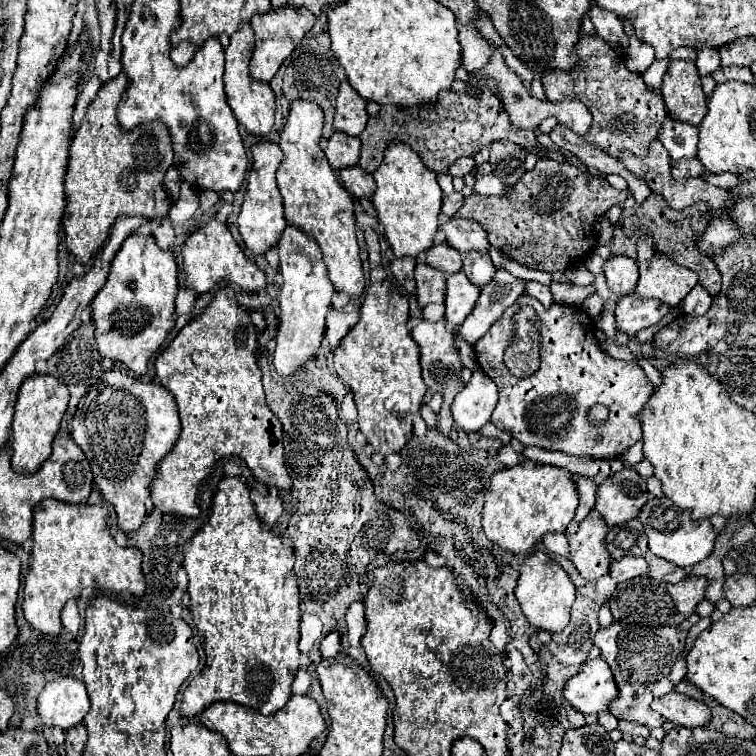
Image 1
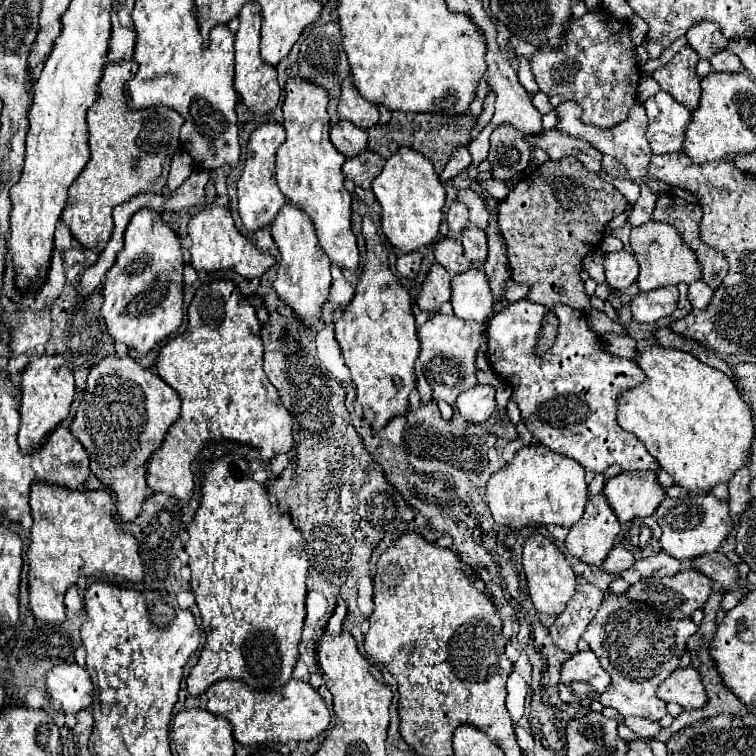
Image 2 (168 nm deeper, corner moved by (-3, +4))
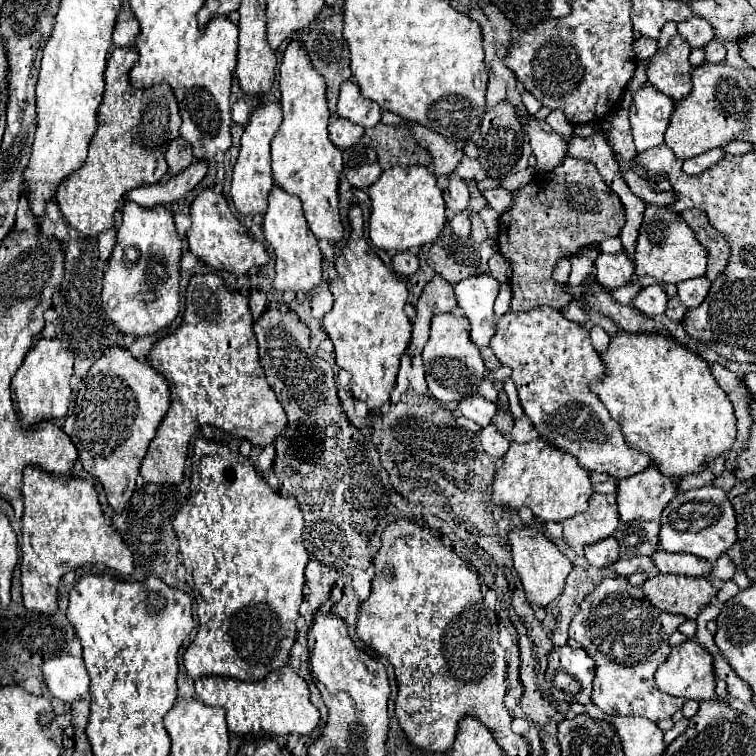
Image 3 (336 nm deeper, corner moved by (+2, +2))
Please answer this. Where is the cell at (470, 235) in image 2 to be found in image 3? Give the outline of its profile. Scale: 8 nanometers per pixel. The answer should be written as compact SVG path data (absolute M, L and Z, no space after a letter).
M463 211L459 215L453 215L449 225L451 225L453 235L457 235L457 237L469 237L471 235L471 221L469 221L467 211Z

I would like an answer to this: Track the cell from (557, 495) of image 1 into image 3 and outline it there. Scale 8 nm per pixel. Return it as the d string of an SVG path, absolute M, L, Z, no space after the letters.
M533 439L521 445L511 443L503 457L503 469L495 473L491 501L501 509L513 511L529 507L543 521L565 521L587 509L591 493L589 475L573 455L551 447L543 439Z

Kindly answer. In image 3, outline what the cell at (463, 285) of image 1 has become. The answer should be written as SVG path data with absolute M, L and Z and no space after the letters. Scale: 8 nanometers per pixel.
M473 275L453 285L457 305L471 323L471 339L483 347L493 337L493 301L499 291L499 281L489 275Z

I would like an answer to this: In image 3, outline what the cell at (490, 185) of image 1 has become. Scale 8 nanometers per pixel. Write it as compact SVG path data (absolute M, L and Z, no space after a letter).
M501 187L483 191L483 197L487 199L489 207L493 207L497 213L507 211L507 209L509 209L509 205L511 205L511 193L509 193L509 191L505 191L505 189L501 189Z

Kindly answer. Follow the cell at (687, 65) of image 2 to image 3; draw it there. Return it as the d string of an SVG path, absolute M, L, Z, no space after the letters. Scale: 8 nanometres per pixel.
M677 35L665 51L657 51L647 67L649 83L669 95L675 103L679 103L691 91L691 63L689 63L691 47Z

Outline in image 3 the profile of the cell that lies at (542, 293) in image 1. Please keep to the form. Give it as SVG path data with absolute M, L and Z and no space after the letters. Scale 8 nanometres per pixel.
M501 283L499 295L495 299L495 313L503 315L509 311L509 303L511 303L511 287L507 283Z

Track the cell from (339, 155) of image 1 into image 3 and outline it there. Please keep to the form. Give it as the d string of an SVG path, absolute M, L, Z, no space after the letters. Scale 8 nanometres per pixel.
M335 119L331 125L329 125L329 139L335 147L339 149L349 149L351 145L359 143L363 135L363 127L347 121L347 119Z

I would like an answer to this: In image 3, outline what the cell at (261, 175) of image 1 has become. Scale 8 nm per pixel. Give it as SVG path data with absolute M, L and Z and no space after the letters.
M277 103L261 105L253 111L249 125L245 127L245 133L241 137L241 151L233 169L233 181L231 181L231 197L241 217L253 217L263 215L267 211L267 199L273 187L271 179L271 157L269 157L269 143L273 141L277 129L281 125L281 109Z

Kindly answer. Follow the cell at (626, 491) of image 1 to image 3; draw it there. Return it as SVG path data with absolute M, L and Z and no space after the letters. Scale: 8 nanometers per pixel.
M649 465L645 471L617 481L617 505L621 521L637 521L637 519L657 521L661 517L661 511L667 507L667 503L677 495L673 483L675 481L671 481L669 477L661 475L661 471L657 471L657 465Z

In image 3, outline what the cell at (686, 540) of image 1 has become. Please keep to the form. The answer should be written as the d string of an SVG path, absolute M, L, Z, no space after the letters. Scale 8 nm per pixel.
M705 485L699 489L679 493L675 499L669 501L661 515L659 543L661 549L667 553L693 553L701 559L715 561L735 543L735 525L735 511L727 499L727 493L719 487Z

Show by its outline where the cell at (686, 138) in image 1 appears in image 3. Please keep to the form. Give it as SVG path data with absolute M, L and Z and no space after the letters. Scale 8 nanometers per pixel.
M645 83L631 103L631 131L637 151L661 147L665 129L671 123L675 101L657 91L651 83Z

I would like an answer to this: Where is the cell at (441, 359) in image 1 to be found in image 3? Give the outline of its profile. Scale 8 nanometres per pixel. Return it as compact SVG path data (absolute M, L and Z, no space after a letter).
M451 313L435 315L431 321L429 341L421 357L429 393L441 403L451 403L463 399L465 395L475 395L479 383L485 377L483 359L479 355L479 347L469 339L469 321L465 317L457 317Z

